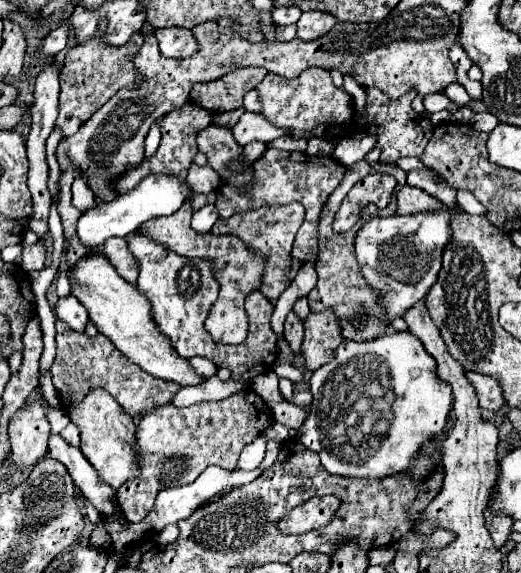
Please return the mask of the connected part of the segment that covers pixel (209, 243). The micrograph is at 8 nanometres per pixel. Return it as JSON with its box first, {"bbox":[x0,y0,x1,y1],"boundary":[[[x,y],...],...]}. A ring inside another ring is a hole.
{"bbox":[141,204,265,344],"boundary":[[[183,204],[181,210],[175,212],[175,216],[163,216],[149,220],[143,224],[141,232],[151,236],[153,240],[159,240],[169,250],[177,252],[179,256],[187,258],[203,258],[211,260],[211,270],[219,282],[219,298],[213,304],[207,320],[205,330],[213,336],[215,342],[221,344],[239,344],[247,336],[249,320],[245,312],[245,298],[261,288],[263,282],[263,268],[265,268],[265,256],[259,256],[259,252],[251,252],[237,236],[215,236],[215,234],[199,234],[191,228],[191,204]]]}

